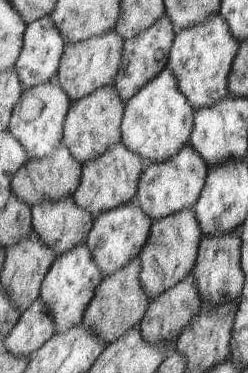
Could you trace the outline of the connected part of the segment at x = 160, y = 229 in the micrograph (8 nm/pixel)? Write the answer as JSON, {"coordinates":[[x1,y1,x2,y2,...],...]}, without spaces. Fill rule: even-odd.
{"coordinates":[[194,208,184,209,176,215,164,217,152,224,151,238,147,246,142,250,142,273,140,283,143,283,144,291,150,301,158,299,166,291,174,289,178,283,182,283,188,275,193,273,196,262,199,259,200,244,203,242,204,232,200,227]]}

